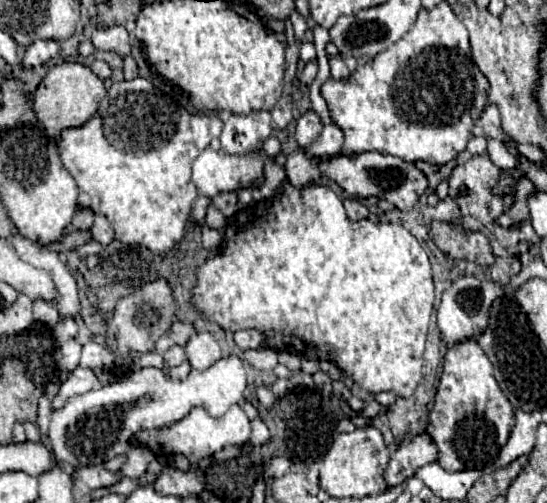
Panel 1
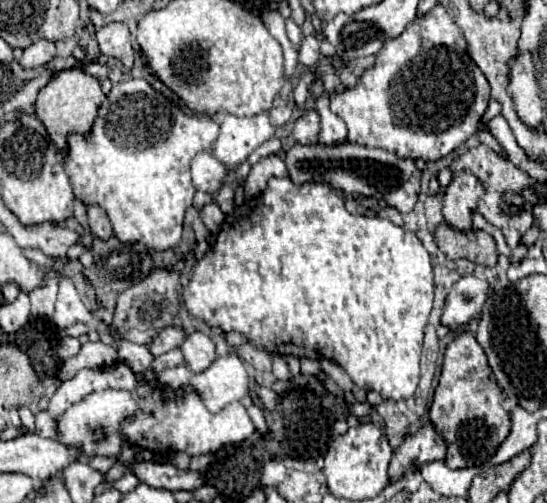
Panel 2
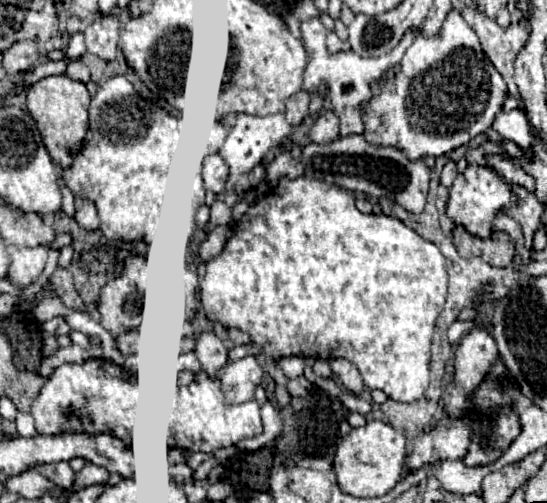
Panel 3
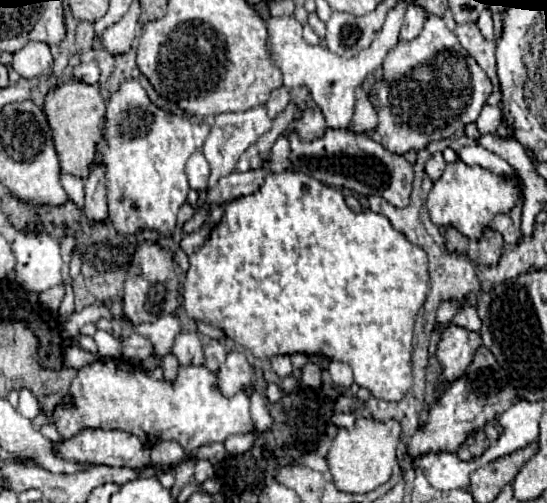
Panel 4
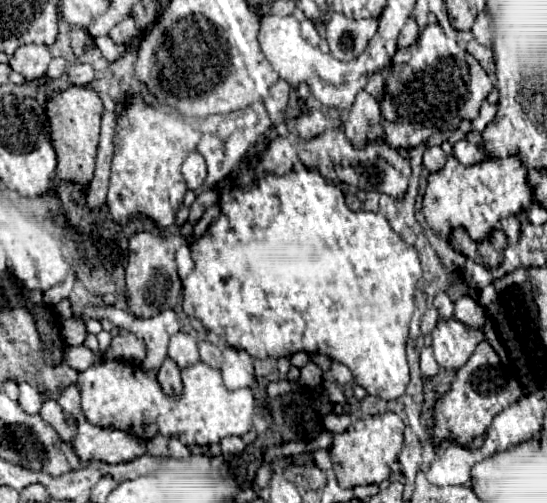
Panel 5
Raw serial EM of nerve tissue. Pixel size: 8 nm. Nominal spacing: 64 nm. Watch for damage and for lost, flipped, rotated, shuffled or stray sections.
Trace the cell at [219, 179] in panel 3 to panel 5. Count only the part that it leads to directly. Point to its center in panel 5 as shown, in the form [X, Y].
[194, 171]

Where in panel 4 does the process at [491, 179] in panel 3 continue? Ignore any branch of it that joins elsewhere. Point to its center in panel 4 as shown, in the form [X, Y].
[468, 198]

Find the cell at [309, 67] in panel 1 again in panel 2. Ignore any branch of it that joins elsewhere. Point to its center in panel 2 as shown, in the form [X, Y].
[302, 91]

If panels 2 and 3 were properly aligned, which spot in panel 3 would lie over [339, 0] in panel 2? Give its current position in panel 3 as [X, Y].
[362, 2]

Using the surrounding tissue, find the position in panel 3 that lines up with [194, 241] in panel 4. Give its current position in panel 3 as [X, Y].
[210, 242]

